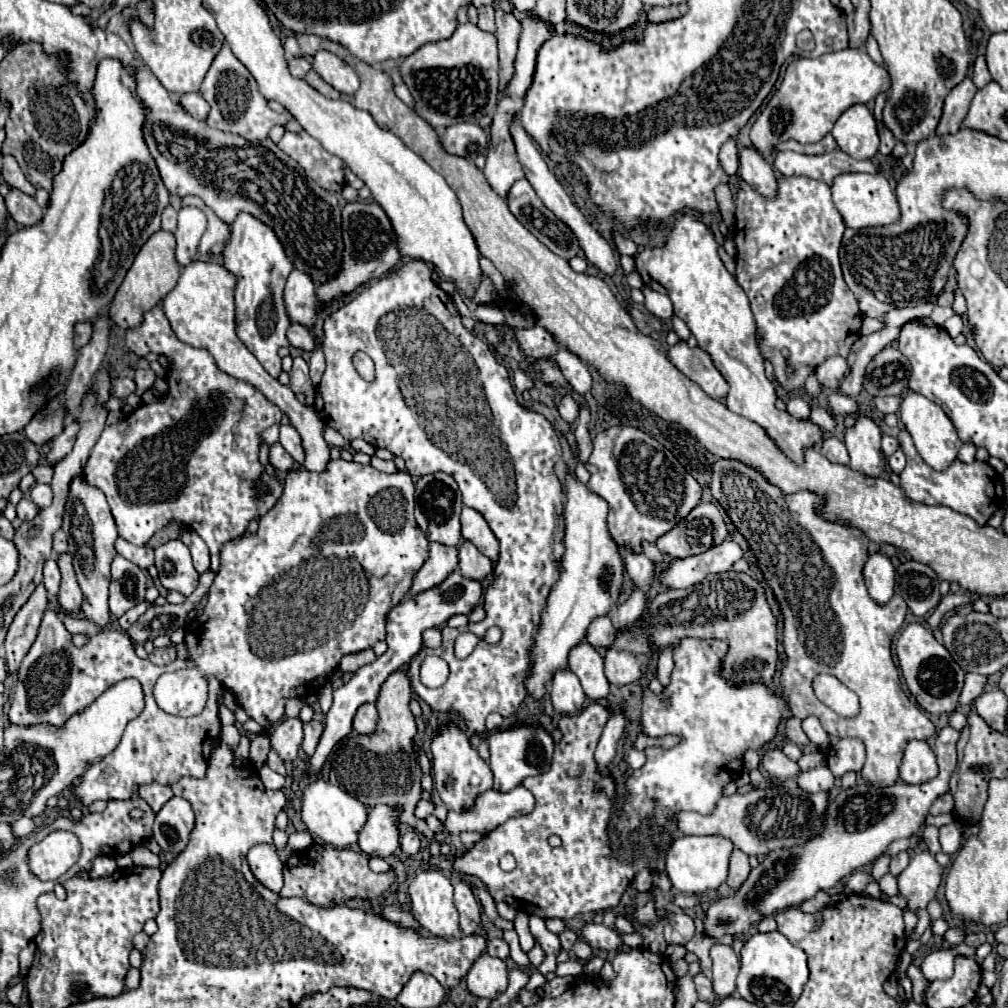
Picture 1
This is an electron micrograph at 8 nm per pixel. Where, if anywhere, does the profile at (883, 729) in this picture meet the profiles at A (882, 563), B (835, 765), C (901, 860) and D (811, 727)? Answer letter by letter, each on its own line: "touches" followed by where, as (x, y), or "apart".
A: touches (867, 588)
B: touches (853, 737)
C: apart
D: touches (820, 724)

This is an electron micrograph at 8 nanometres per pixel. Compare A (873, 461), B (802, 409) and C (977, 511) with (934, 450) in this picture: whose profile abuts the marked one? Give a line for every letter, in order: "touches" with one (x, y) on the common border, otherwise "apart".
A: apart
B: apart
C: touches (921, 456)

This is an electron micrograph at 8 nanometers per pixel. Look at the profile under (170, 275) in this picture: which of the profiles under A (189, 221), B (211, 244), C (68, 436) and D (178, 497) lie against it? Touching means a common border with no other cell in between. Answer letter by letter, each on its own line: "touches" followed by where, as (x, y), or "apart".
A: touches (175, 252)
B: apart
C: apart
D: touches (141, 317)

